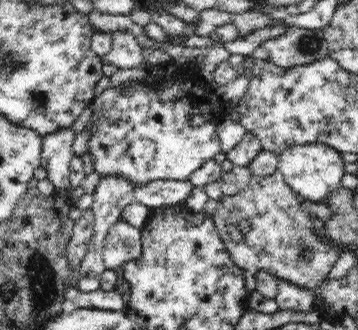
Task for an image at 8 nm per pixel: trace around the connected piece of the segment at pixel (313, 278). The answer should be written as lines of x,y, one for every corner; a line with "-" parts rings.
278,170
264,177
253,174
244,190
233,195
223,195
218,200
216,211
211,217
226,251
234,263
244,270
244,287
247,292
251,293
255,289
254,273
258,269
266,269
277,279
286,279
313,290
315,286
324,284
328,271
340,256
338,255
340,248
330,245
318,235
317,221
310,214
304,214
300,210
301,201
301,198
285,183
283,174

